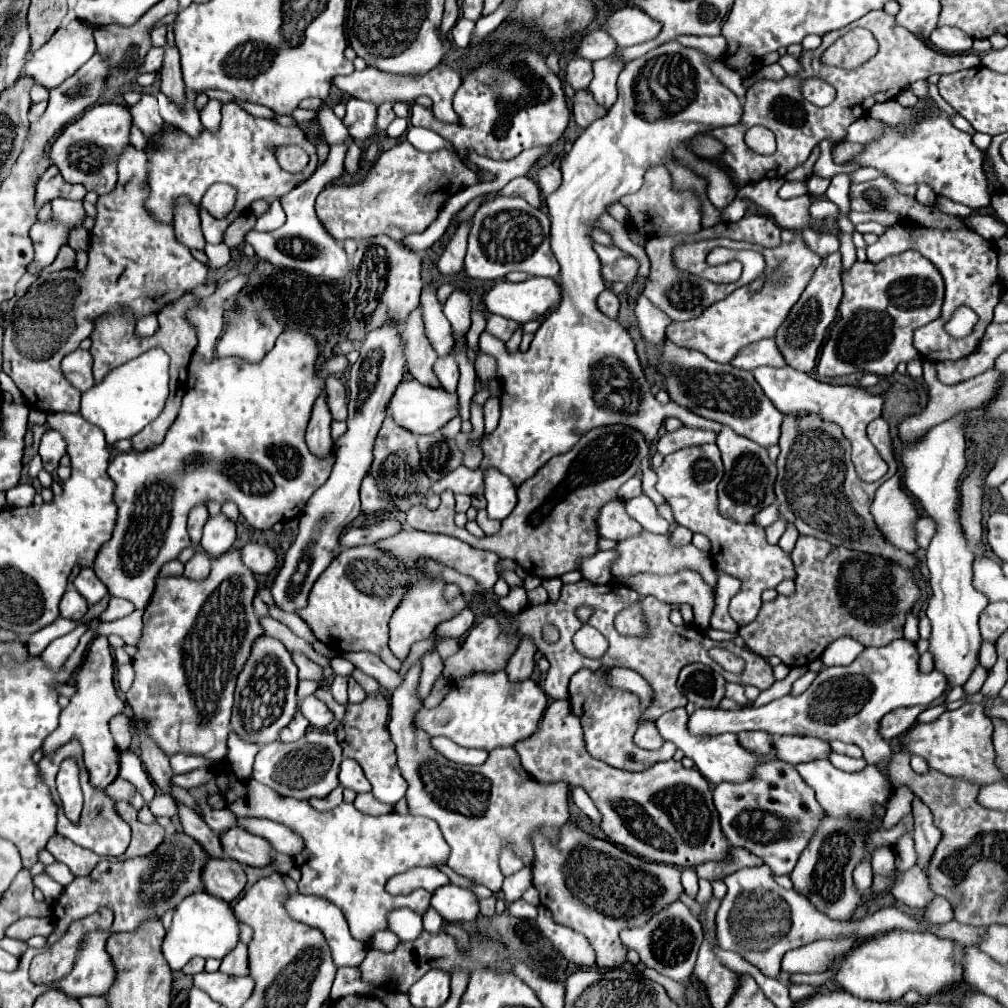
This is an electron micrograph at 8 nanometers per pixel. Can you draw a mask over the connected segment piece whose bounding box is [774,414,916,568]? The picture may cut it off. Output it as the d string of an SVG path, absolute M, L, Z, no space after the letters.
M788 414L782 422L780 436L780 456L778 456L778 478L776 478L776 502L780 516L796 526L800 536L812 536L818 540L826 540L834 546L844 546L850 550L862 550L868 554L880 554L902 566L916 566L916 558L894 546L888 546L876 524L870 516L870 504L876 488L894 474L896 456L892 448L892 440L888 434L888 424L878 418L868 424L868 438L878 450L878 454L888 464L888 474L876 482L862 482L852 466L852 446L848 438L844 438L840 426L820 418L818 414Z

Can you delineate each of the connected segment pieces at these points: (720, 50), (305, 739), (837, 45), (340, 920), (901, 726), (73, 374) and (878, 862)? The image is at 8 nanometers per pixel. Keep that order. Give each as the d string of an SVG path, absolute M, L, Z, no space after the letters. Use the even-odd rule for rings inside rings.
M678 36L676 42L686 48L700 50L710 58L722 58L726 52L724 36L712 36L712 38L710 36Z
M310 730L300 740L292 744L284 742L272 742L264 746L256 754L254 772L252 778L256 782L262 782L276 790L282 796L298 798L298 800L310 800L310 798L324 798L328 796L340 782L338 782L338 770L342 762L342 748L334 734Z
M852 28L826 48L822 60L826 66L840 66L844 70L856 70L878 51L876 38L866 28Z
M288 894L286 900L284 900L284 908L288 910L288 914L298 920L298 922L304 922L312 928L320 928L320 932L324 934L328 946L330 946L330 952L332 952L332 960L336 962L336 966L358 966L362 960L364 960L364 948L366 944L362 942L356 942L350 932L348 932L348 924L346 924L346 918L342 916L342 912L332 904L328 902L326 898L320 898L320 896L306 896L306 894Z
M950 684L942 696L935 701L931 702L927 706L910 706L910 708L896 708L892 712L888 712L882 722L880 722L880 734L886 738L886 740L894 740L894 738L900 738L902 734L906 734L914 724L916 724L916 718L920 712L924 712L927 708L944 704L946 700L946 694L950 690Z
M76 350L62 360L62 374L76 390L90 390L94 386L92 378L92 356L86 350Z
M880 846L880 848L874 850L874 854L872 854L872 870L876 874L882 874L882 876L892 874L892 870L894 870L894 852L892 852L890 846Z

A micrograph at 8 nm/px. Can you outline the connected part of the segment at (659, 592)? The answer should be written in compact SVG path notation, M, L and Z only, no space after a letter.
M680 570L676 574L668 574L668 576L660 576L660 574L634 574L630 578L624 580L626 586L630 586L632 590L636 590L640 596L656 596L658 600L662 602L668 602L668 604L688 604L692 606L692 612L694 612L694 624L700 628L700 630L706 630L710 626L710 618L714 614L714 608L716 608L716 602L714 602L714 590L712 586L708 586L704 582L704 578L700 578L700 574L696 570Z

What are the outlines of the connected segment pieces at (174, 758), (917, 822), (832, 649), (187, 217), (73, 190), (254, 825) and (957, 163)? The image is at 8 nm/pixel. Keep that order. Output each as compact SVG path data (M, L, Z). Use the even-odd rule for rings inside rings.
M172 754L168 760L170 760L172 774L184 774L184 772L190 772L200 766L212 766L208 760L204 760L200 756L186 756L186 754Z
M914 796L914 800L912 800L912 816L914 816L912 838L914 838L914 844L916 844L916 852L918 852L916 864L926 868L928 860L932 858L936 844L940 842L940 830L932 824L930 808L918 796Z
M838 638L836 642L832 642L824 654L822 654L822 662L824 666L848 666L850 662L854 662L860 652L864 650L864 646L860 642L856 642L854 638Z
M180 200L174 210L174 234L176 240L190 250L204 250L206 240L200 230L200 218L196 212L196 206L188 204L186 200Z
M48 166L42 178L36 184L36 208L42 208L46 202L54 198L68 198L68 200L82 200L86 188L80 184L68 184L56 166Z
M238 818L238 826L252 832L252 834L256 834L256 836L266 838L272 844L274 852L294 856L302 850L300 836L294 834L290 828L278 824L278 822L258 820L258 818Z
M920 116L908 126L884 126L884 136L864 144L864 152L846 164L876 168L900 184L930 184L938 196L970 206L972 210L990 206L990 190L982 172L982 150L974 146L972 134L956 130L946 122L946 116ZM906 132L906 134L900 134Z

